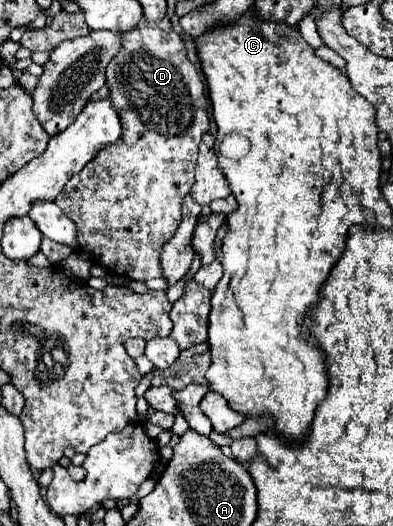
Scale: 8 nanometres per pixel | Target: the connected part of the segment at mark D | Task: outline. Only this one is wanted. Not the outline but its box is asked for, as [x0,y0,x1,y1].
[54,26,210,282]

